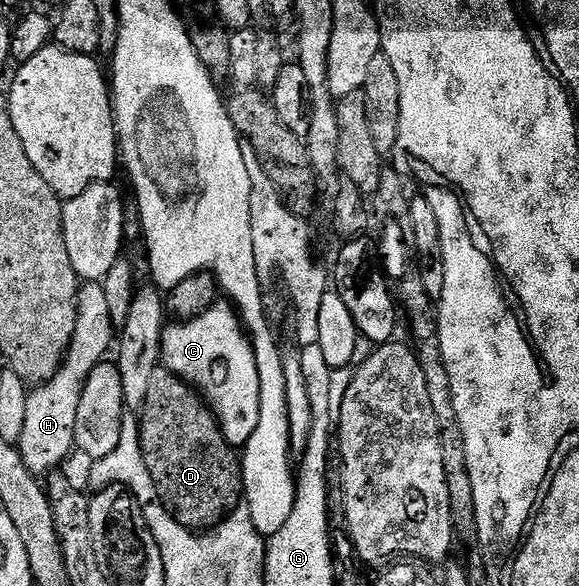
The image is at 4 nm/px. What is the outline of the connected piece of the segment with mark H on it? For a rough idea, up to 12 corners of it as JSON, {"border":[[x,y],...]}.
{"border":[[101,282],[78,291],[76,332],[28,393],[17,448],[45,476],[75,449],[84,384],[116,338]]}

